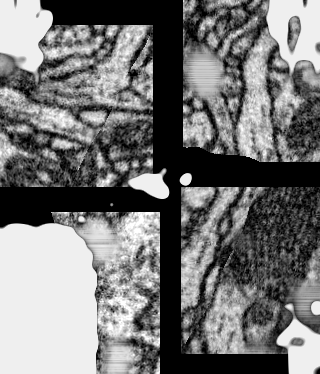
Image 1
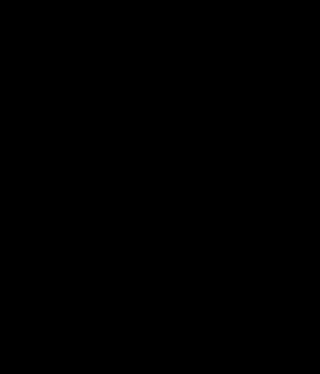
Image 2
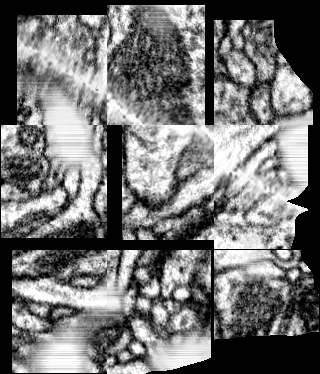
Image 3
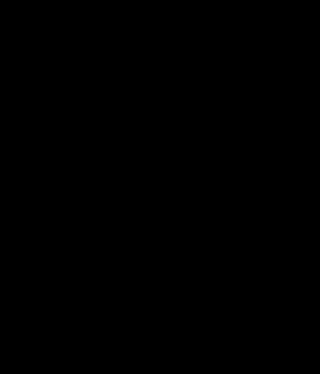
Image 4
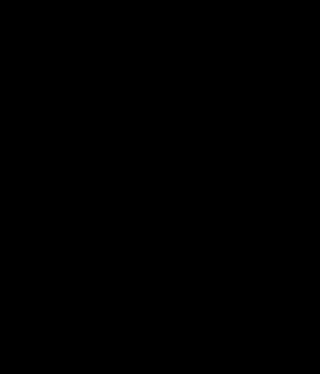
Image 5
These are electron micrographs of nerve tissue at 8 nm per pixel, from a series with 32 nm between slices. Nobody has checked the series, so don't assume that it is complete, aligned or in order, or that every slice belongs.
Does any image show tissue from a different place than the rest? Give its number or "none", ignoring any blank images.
none

